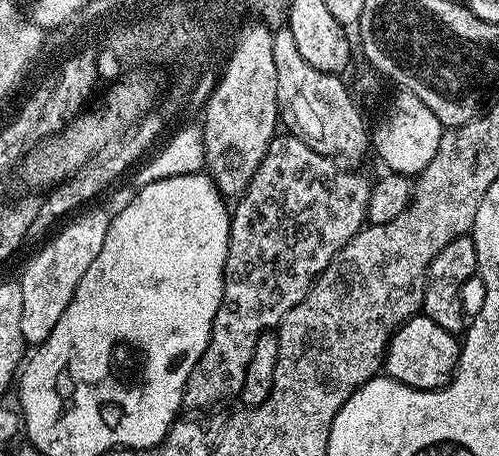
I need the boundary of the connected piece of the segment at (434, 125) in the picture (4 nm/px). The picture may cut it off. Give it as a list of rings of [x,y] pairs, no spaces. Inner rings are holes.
[[[401,92],[398,95],[390,104],[385,119],[377,127],[372,127],[371,146],[375,154],[377,150],[386,171],[417,176],[427,168],[427,164],[431,164],[435,152],[439,152],[443,127],[435,112],[431,112],[431,108],[427,108],[427,104],[419,100],[419,96],[408,92]]]

